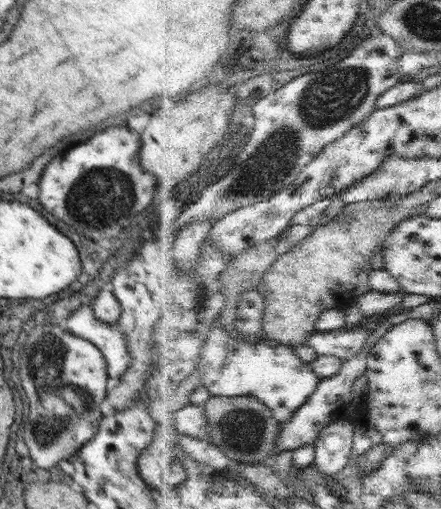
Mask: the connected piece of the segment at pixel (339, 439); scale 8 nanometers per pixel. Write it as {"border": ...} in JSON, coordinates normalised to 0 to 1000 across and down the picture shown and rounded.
{"border":[[[789,825],[744,835],[719,864],[714,912],[746,939],[757,939],[800,908],[807,837]]]}

